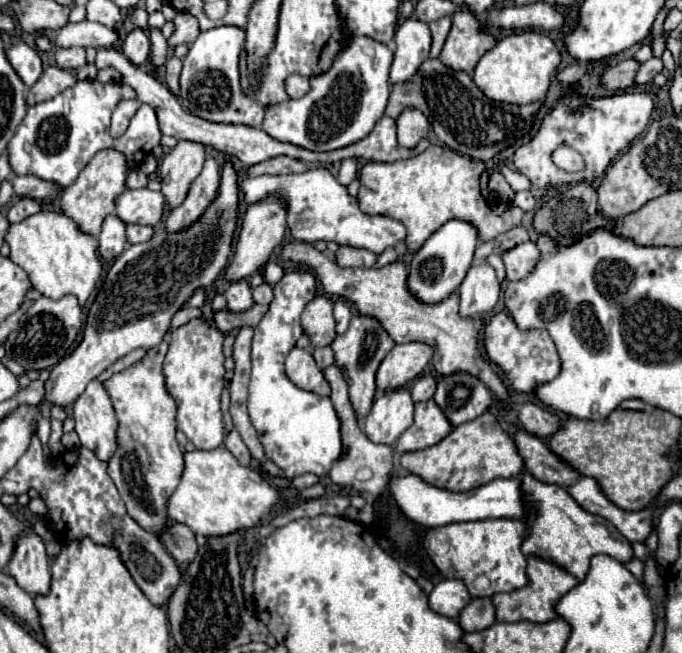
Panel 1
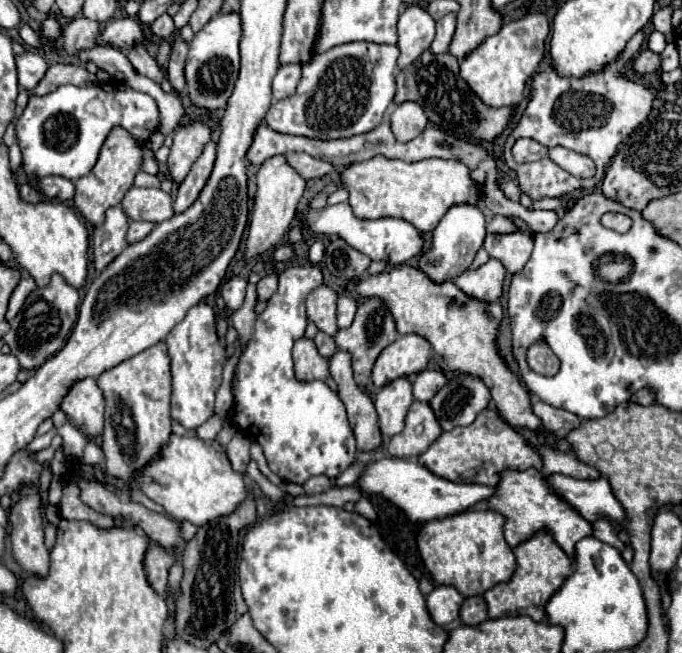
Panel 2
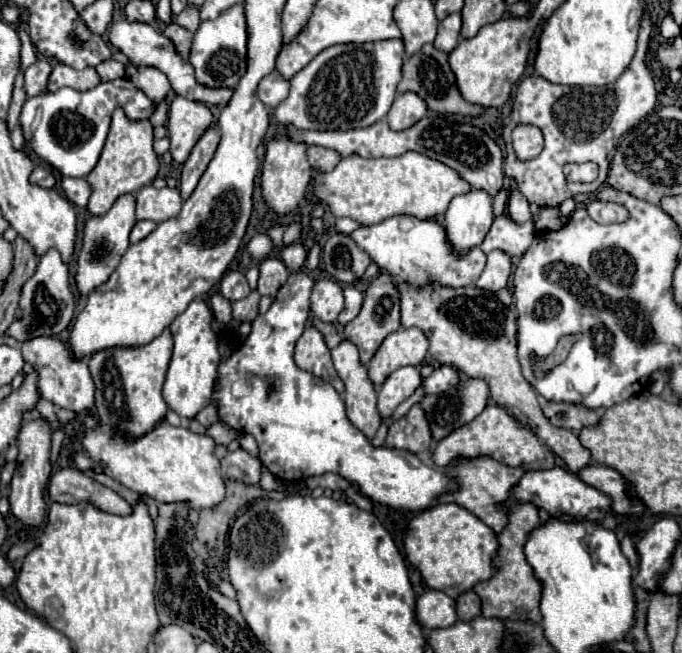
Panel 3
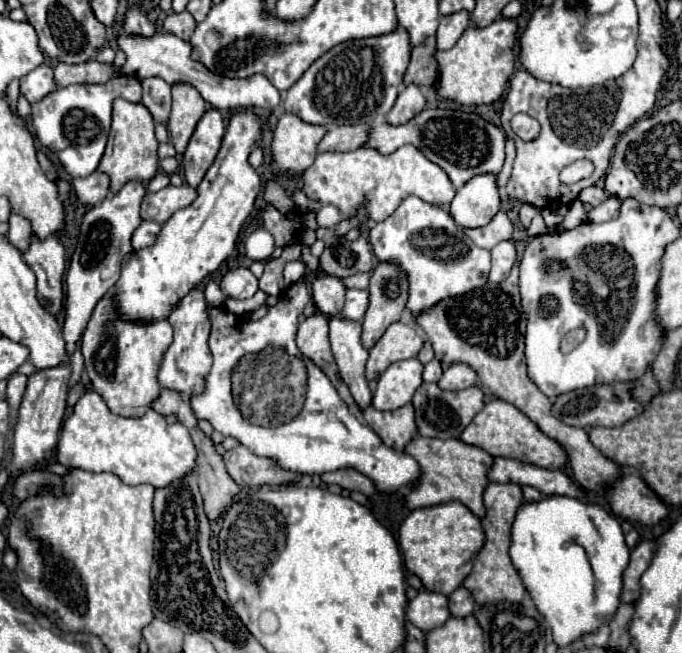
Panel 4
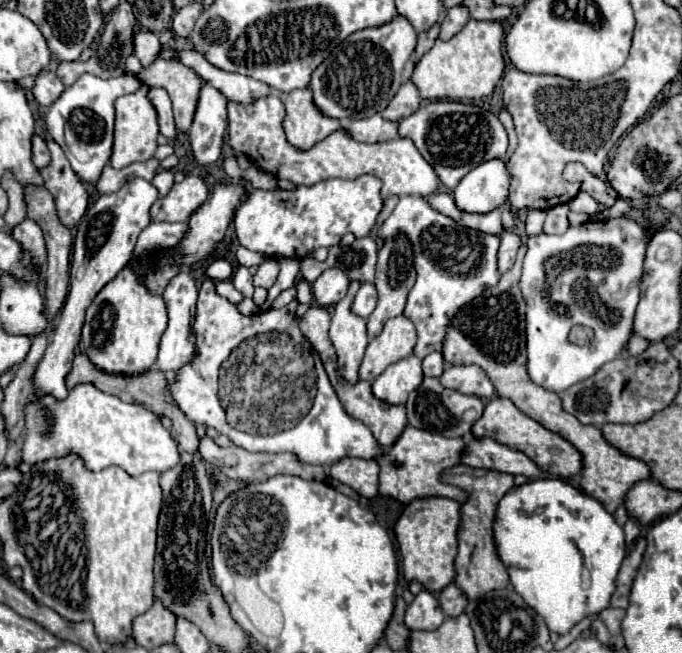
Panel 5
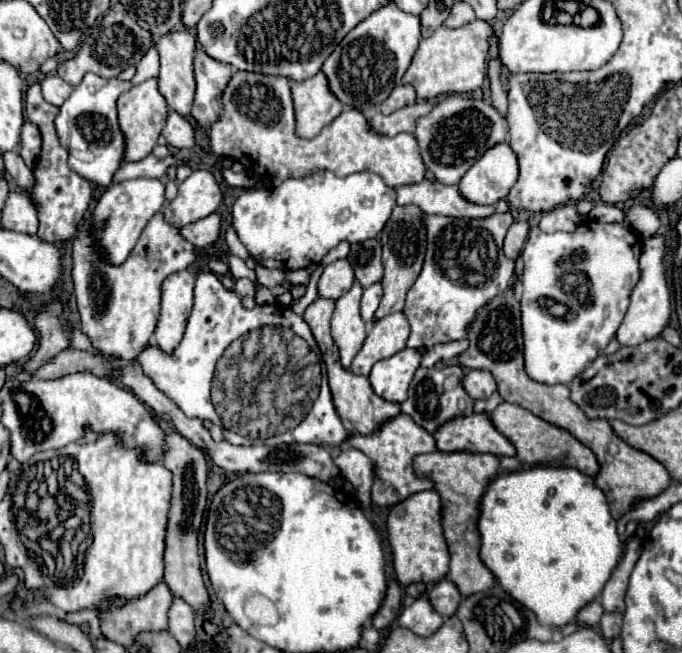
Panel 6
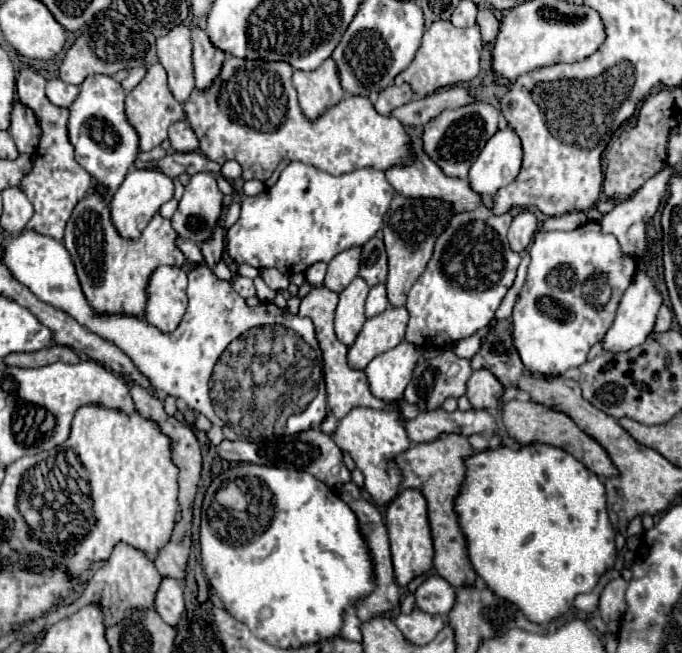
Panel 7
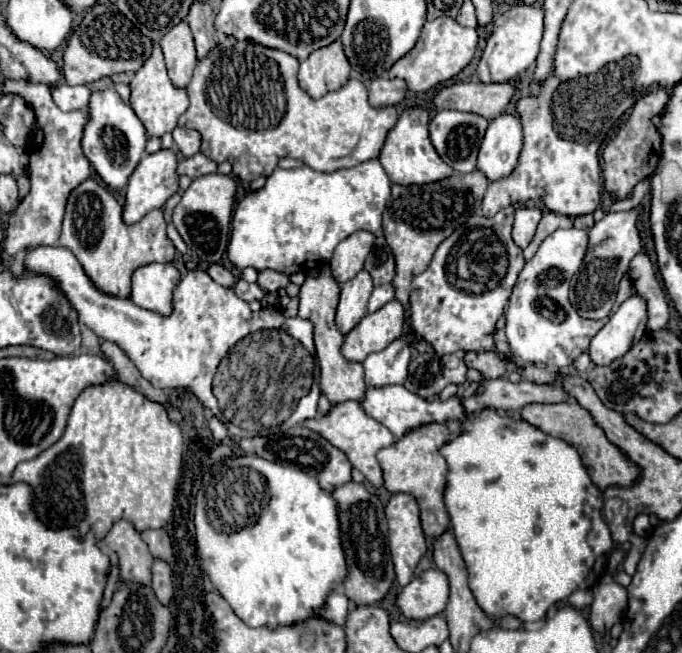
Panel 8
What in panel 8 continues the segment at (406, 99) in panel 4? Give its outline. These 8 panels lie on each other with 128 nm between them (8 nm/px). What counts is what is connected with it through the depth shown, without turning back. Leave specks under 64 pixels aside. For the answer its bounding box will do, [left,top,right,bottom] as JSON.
[370,78,406,108]

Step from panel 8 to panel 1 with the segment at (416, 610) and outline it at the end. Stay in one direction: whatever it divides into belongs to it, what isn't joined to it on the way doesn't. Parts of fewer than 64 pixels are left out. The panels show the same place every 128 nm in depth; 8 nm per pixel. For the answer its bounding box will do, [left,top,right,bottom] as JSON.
[460,598,496,632]

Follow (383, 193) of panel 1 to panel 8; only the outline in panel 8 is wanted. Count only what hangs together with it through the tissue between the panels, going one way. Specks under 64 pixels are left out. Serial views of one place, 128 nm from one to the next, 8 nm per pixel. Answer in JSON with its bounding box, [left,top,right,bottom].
[178,36,398,182]

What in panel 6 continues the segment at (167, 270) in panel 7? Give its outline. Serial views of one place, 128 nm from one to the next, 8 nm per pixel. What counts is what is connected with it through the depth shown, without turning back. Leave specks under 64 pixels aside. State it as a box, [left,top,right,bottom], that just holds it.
[154,272,196,354]

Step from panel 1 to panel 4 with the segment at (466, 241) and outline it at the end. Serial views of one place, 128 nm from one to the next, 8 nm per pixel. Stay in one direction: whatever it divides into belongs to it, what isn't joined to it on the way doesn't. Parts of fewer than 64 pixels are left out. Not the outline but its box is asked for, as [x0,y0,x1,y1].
[450,176,500,228]

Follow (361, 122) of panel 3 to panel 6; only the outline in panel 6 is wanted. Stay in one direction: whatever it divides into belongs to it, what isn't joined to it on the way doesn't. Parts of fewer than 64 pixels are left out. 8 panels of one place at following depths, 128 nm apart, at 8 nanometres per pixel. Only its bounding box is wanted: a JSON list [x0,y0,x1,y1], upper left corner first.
[322,4,420,114]

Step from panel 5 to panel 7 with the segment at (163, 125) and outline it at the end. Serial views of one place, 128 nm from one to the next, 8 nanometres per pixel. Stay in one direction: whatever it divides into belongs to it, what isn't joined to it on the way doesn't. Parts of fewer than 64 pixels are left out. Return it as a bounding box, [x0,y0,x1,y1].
[168,120,198,152]

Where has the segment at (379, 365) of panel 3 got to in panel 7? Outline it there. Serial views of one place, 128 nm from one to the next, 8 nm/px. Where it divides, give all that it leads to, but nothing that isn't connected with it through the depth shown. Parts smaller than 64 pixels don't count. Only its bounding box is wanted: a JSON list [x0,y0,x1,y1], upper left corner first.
[348,308,408,370]

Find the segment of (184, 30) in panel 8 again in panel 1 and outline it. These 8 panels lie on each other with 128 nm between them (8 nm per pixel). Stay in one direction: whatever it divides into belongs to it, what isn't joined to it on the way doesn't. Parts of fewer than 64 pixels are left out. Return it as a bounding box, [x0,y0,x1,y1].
[158,140,206,210]

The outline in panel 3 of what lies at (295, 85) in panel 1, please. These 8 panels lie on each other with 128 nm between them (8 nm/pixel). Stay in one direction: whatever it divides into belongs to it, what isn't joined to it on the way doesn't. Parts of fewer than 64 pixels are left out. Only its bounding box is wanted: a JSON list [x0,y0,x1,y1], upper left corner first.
[258,72,290,108]

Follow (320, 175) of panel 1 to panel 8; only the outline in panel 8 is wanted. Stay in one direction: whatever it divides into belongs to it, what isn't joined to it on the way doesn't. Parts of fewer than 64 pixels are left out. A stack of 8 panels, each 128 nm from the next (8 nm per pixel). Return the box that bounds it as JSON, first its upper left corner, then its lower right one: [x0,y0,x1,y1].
[408,206,524,352]

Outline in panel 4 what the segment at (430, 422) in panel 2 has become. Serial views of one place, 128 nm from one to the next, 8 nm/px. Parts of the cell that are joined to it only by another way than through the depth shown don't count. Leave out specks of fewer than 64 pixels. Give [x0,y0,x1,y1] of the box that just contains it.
[362,404,418,452]

